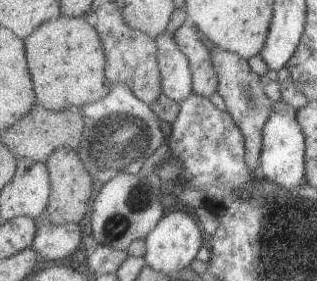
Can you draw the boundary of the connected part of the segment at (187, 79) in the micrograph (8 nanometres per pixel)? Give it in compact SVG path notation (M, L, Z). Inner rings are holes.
M175 33L158 38L159 59L164 75L164 93L178 103L185 102L195 92L193 65L178 45Z

